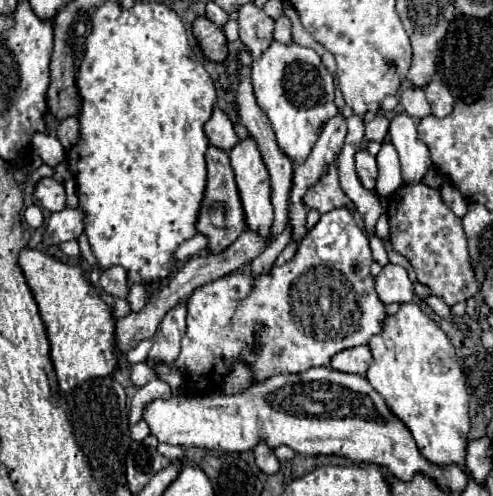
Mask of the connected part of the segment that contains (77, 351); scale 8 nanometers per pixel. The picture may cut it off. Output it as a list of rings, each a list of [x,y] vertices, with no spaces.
[[[31,248],[21,250],[17,264],[37,300],[37,308],[49,338],[49,356],[57,374],[59,394],[73,390],[89,378],[111,374],[117,366],[113,332],[115,320],[109,306],[99,298],[95,286],[83,278],[83,270]]]

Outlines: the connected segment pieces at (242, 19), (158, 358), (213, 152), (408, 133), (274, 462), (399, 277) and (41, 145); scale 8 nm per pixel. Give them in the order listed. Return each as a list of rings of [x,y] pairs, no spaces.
[[[253,2],[243,4],[239,8],[239,18],[237,20],[239,20],[239,40],[251,50],[253,58],[257,60],[273,42],[275,20],[269,18]]]
[[[177,304],[163,316],[163,322],[151,340],[153,342],[153,348],[149,352],[151,362],[157,364],[163,362],[171,366],[177,360],[181,352],[181,338],[185,334],[185,314],[187,308],[183,304]]]
[[[209,146],[205,160],[207,160],[209,176],[207,176],[205,198],[203,198],[199,220],[197,220],[197,232],[209,236],[209,250],[211,252],[221,252],[233,240],[237,240],[237,236],[245,230],[245,214],[241,208],[241,198],[239,198],[239,192],[235,186],[235,178],[233,178],[233,170],[229,166],[227,152],[221,148]]]
[[[407,114],[393,116],[389,126],[389,136],[399,152],[403,182],[405,184],[421,182],[431,168],[431,158],[429,158],[429,148],[417,138],[417,128],[413,118]]]
[[[263,440],[257,442],[257,446],[253,448],[253,454],[255,454],[257,466],[259,466],[265,474],[275,474],[275,472],[279,470],[279,460],[277,460],[277,456],[273,454],[273,448],[267,446]]]
[[[387,264],[375,278],[375,292],[383,304],[403,304],[413,298],[413,284],[403,266]]]
[[[35,134],[31,140],[31,148],[47,166],[57,166],[65,158],[61,142],[49,134]]]

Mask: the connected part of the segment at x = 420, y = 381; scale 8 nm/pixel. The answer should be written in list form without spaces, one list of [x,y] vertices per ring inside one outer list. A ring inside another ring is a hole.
[[[415,302],[403,304],[401,310],[395,316],[389,316],[383,334],[377,334],[371,338],[369,348],[373,352],[373,364],[367,370],[369,384],[383,396],[391,412],[409,428],[409,432],[415,438],[415,444],[419,452],[435,466],[451,466],[457,464],[461,470],[465,468],[465,446],[467,446],[467,434],[469,434],[469,394],[465,388],[465,378],[459,368],[455,348],[449,342],[447,334],[437,326],[433,318],[429,318],[421,306]]]

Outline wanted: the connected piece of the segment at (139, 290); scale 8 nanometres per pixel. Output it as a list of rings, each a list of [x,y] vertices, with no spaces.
[[[143,284],[131,286],[129,296],[127,296],[127,302],[129,302],[129,306],[131,306],[133,312],[139,312],[145,306],[145,286]]]

